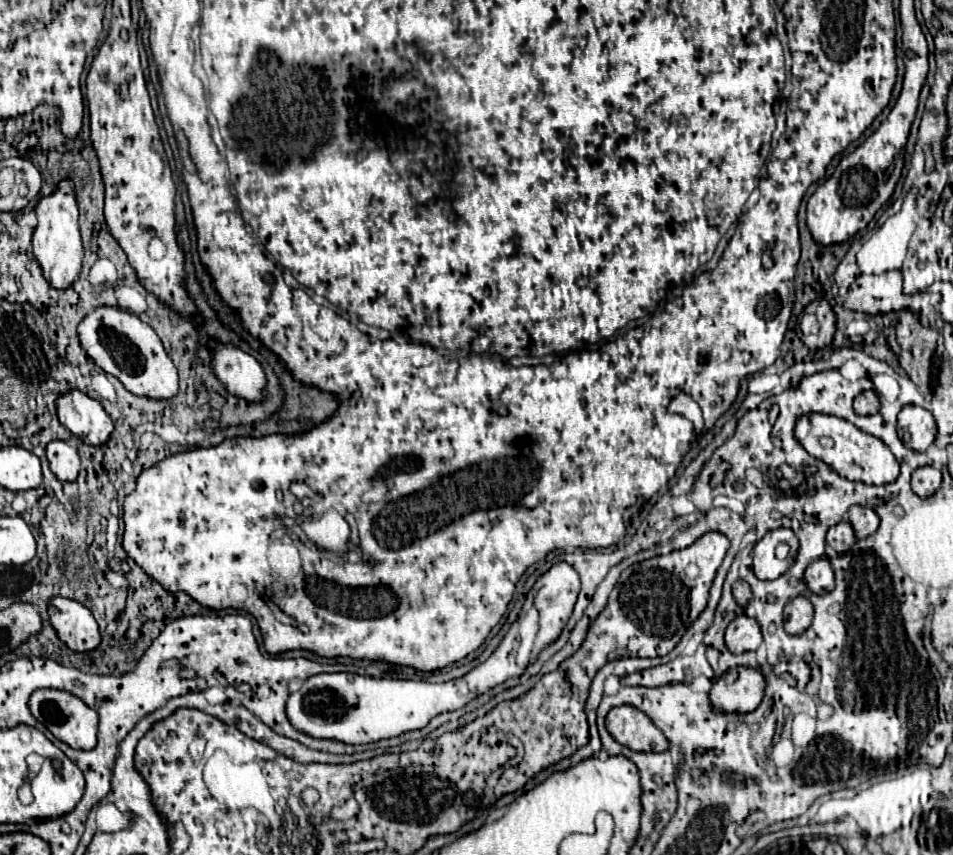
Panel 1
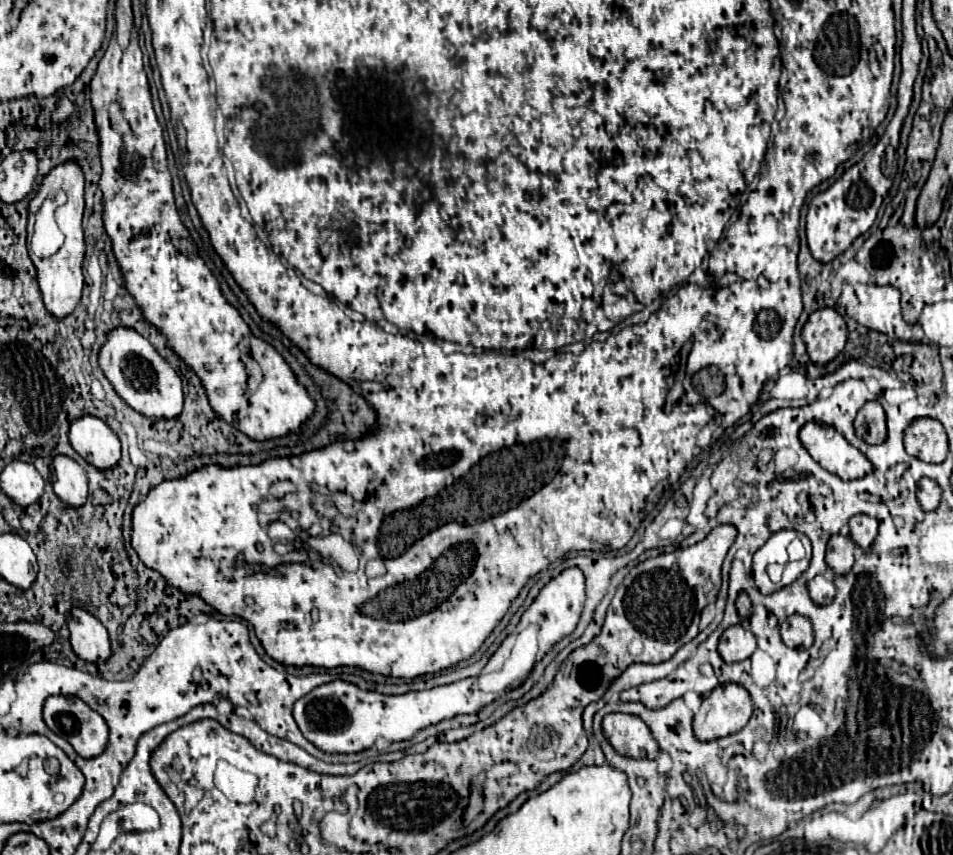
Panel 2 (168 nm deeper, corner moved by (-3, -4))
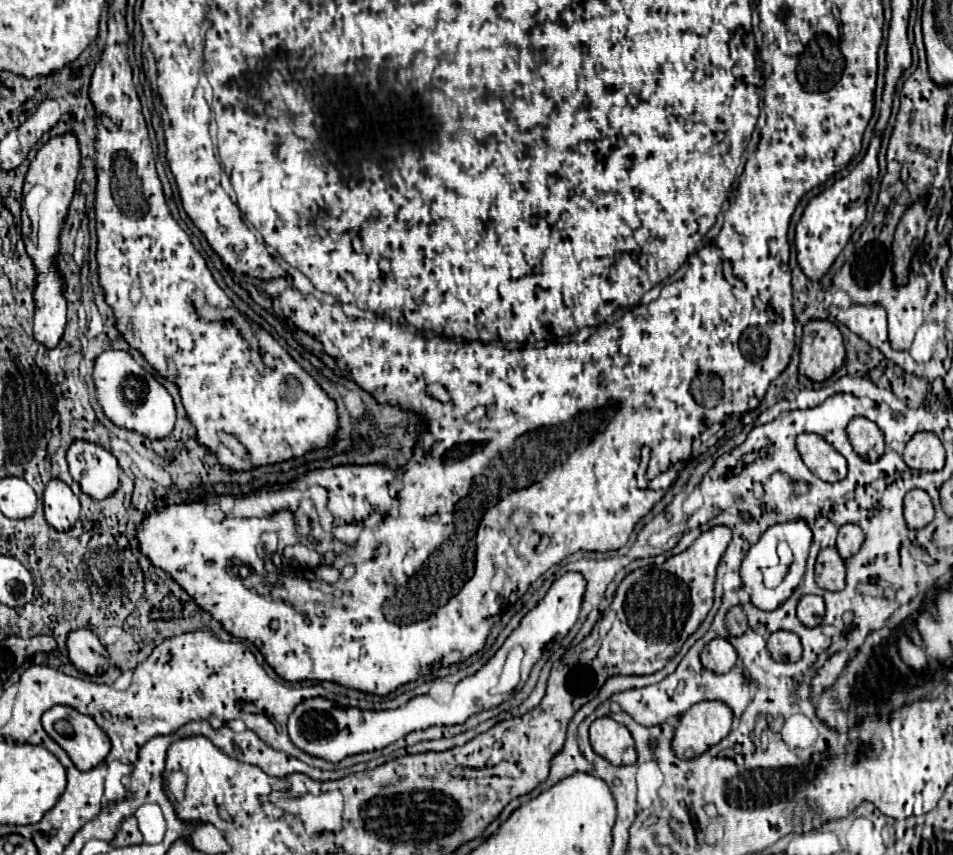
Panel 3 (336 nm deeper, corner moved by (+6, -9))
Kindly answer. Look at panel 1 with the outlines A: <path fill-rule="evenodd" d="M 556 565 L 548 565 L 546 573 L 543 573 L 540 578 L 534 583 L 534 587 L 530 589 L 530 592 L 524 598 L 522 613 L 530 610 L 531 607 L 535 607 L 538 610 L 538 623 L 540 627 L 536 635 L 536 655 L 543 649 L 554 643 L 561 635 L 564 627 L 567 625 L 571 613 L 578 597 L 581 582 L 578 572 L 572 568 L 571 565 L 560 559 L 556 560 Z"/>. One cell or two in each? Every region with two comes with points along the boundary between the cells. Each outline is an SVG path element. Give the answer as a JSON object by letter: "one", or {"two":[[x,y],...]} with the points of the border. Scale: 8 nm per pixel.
{"A":"one"}

